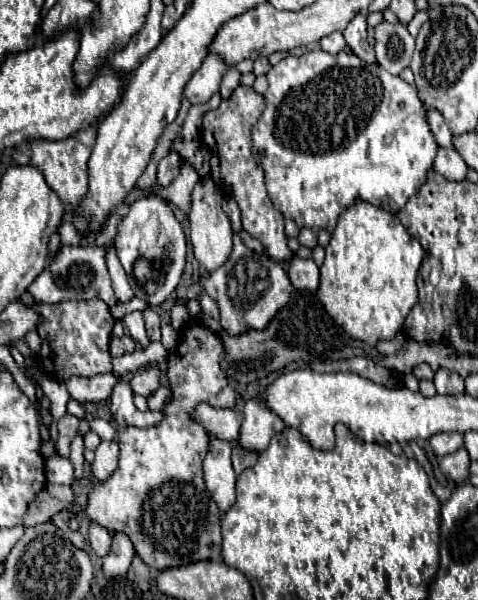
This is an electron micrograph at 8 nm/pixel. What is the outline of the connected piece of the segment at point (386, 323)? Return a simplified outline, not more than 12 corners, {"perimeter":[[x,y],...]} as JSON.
{"perimeter":[[396,215],[338,217],[318,299],[346,335],[394,339],[422,245]]}

